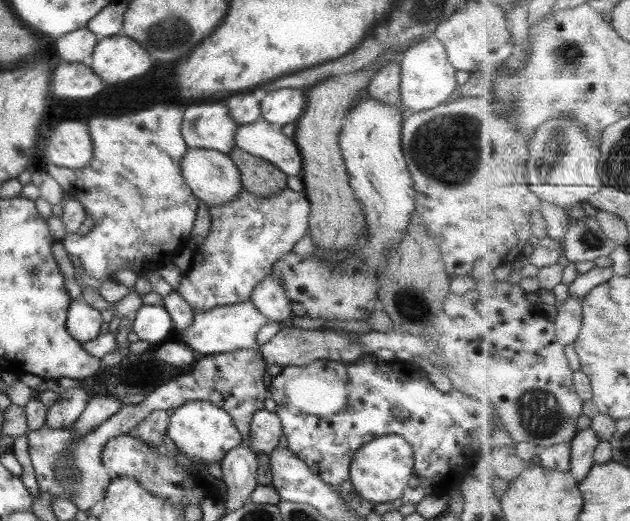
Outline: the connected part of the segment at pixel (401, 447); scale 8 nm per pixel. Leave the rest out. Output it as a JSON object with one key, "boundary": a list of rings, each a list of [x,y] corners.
{"boundary":[[[382,435],[361,444],[352,455],[349,477],[360,498],[371,503],[384,503],[401,497],[413,469],[411,446],[398,435]]]}

